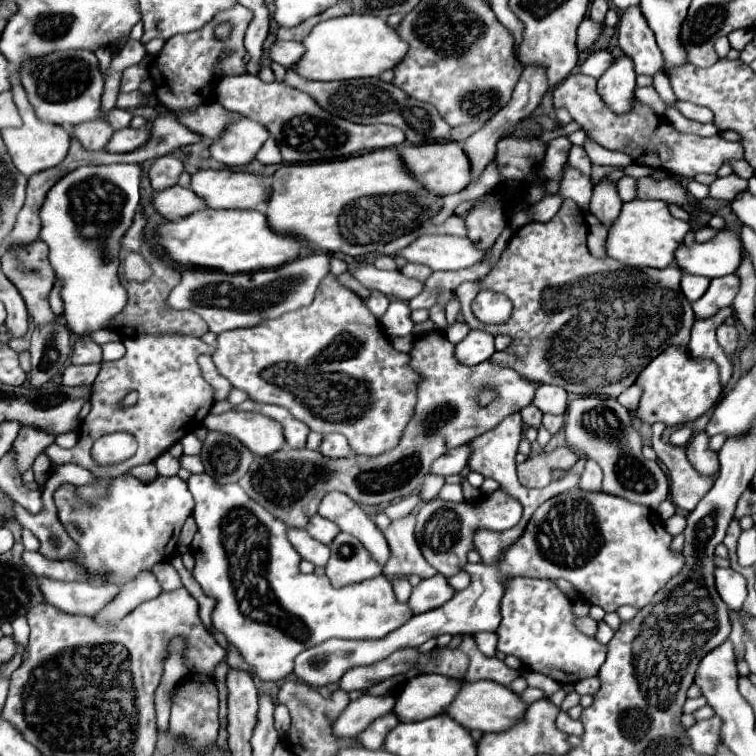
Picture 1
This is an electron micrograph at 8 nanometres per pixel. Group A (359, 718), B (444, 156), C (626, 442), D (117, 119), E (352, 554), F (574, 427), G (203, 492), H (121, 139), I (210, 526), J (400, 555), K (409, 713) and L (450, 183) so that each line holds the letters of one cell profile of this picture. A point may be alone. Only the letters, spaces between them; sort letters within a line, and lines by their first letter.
A
B L
C F
D
E
G I
H
J
K

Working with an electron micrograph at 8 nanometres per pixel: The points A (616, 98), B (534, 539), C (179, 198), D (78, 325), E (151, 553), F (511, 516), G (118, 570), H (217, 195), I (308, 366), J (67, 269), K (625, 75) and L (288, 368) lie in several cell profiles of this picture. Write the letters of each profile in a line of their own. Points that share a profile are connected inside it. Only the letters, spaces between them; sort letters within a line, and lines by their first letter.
A K
B
C
D J
E G
F
H
I L

